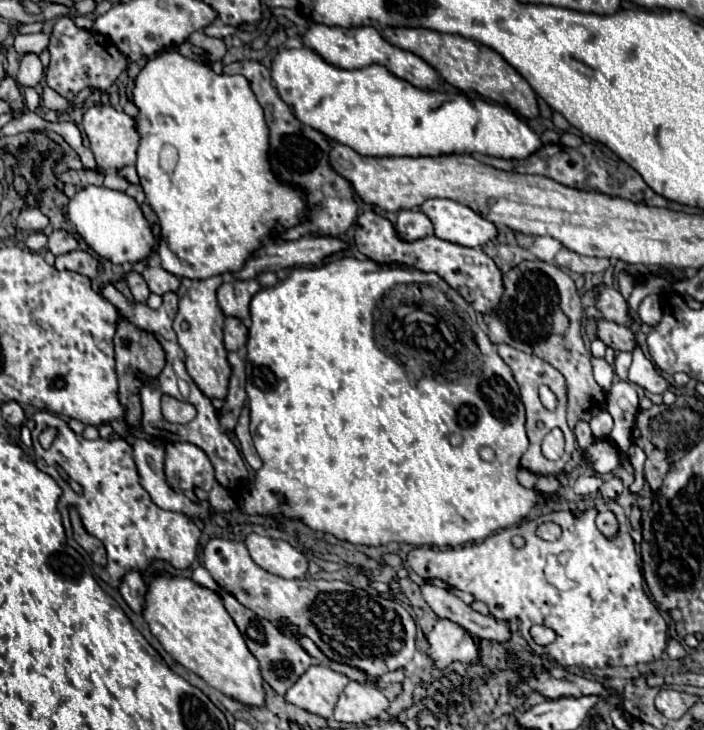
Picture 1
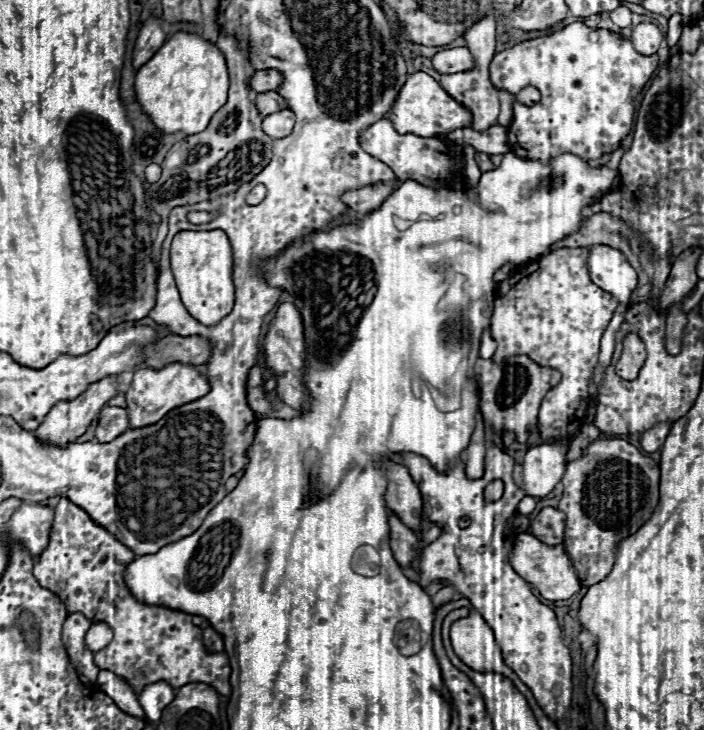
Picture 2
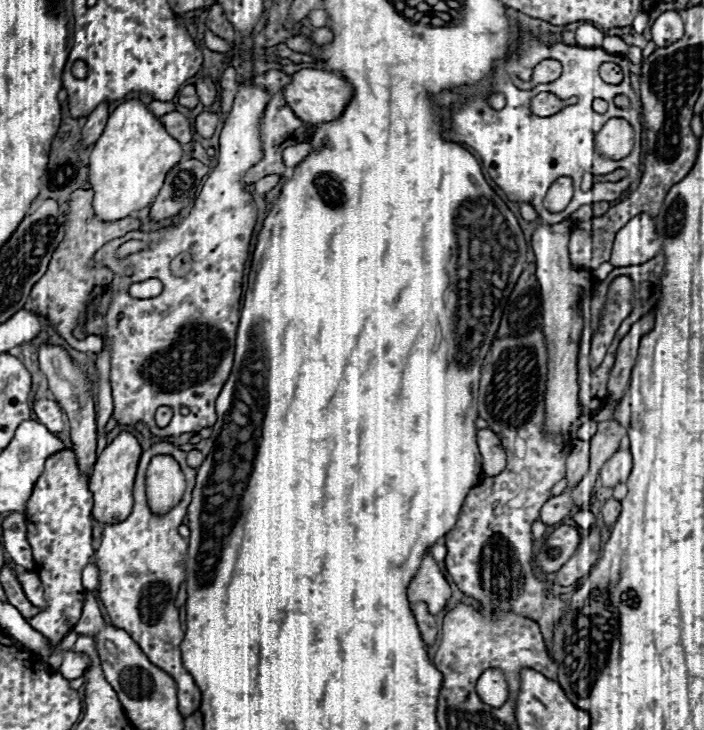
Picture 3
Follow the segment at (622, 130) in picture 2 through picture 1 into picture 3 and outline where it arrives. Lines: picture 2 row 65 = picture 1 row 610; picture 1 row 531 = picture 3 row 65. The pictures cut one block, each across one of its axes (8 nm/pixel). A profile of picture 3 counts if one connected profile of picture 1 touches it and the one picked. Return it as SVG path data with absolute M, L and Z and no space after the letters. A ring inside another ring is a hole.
M528 30L522 32L518 50L522 50L522 52L504 60L504 64L500 64L494 72L494 74L498 74L498 82L494 84L492 90L502 92L506 96L506 106L502 110L492 110L486 104L486 94L482 94L480 98L472 98L464 104L462 102L456 108L456 112L455 109L451 110L453 112L448 118L446 117L442 130L444 138L450 142L466 144L466 146L474 148L478 152L478 156L482 158L484 168L490 170L492 180L498 184L500 190L504 190L508 200L532 204L532 208L540 216L540 222L544 222L544 224L558 224L562 220L568 220L580 206L594 204L594 202L612 202L612 200L620 198L620 194L624 190L628 190L632 184L630 176L620 182L596 182L592 186L592 190L588 190L588 192L580 192L580 180L582 180L584 172L590 172L592 176L604 176L618 168L630 170L640 164L638 152L632 154L630 158L622 158L616 162L616 160L610 160L610 158L598 154L596 144L594 144L594 138L600 132L602 124L606 124L612 116L620 116L620 118L628 120L636 132L642 130L638 104L632 104L630 110L622 110L622 108L614 106L614 96L618 96L618 94L632 96L634 94L630 88L630 72L628 72L630 60L624 58L622 54L608 54L602 48L580 48L580 46L572 48L568 44L544 46ZM548 58L558 60L562 64L562 76L548 84L532 84L530 80L532 80L534 66ZM602 62L616 62L624 72L624 80L620 84L606 84L598 74L598 68ZM540 92L552 92L562 100L576 98L576 102L570 106L564 106L554 116L542 118L542 116L536 116L530 112L530 100L532 100L532 96L536 96ZM594 98L602 98L610 104L606 114L596 114L592 110ZM560 176L572 178L574 196L572 196L572 202L566 206L566 210L552 214L542 206L542 200L544 200L550 184Z

